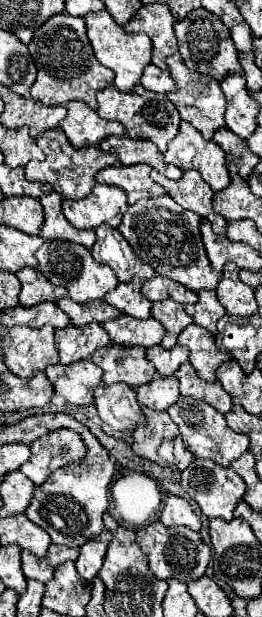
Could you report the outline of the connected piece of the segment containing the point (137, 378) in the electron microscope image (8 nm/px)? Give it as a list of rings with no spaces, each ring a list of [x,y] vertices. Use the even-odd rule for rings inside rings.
[[[111,344],[97,350],[91,356],[91,360],[103,370],[105,384],[125,382],[135,388],[155,378],[155,366],[147,362],[145,348],[141,346],[125,348],[125,346]]]

